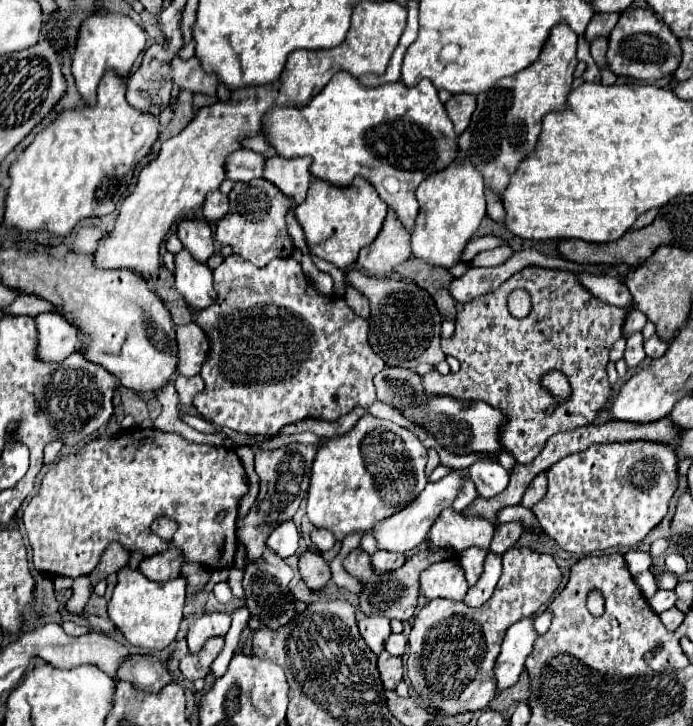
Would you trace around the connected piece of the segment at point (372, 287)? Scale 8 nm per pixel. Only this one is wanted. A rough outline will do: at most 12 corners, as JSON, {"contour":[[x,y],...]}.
{"contour":[[347,272],[387,366],[439,364],[441,314],[411,280]]}

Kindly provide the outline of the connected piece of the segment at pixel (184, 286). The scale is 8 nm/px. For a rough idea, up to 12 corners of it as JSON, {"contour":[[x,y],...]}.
{"contour":[[185,248],[175,254],[175,286],[191,308],[217,298],[211,268]]}

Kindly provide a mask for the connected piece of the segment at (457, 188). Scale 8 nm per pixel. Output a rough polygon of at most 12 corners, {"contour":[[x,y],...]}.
{"contour":[[453,160],[417,188],[413,256],[453,266],[485,218],[483,176]]}

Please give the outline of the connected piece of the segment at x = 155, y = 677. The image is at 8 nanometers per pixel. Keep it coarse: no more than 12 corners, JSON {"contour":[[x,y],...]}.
{"contour":[[133,656],[117,676],[157,692],[173,682],[155,656]]}

